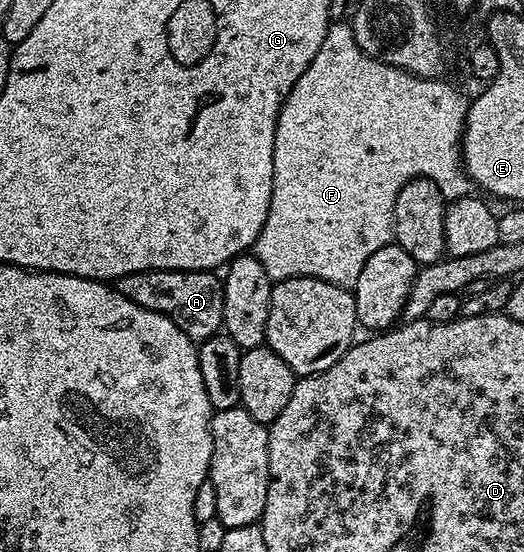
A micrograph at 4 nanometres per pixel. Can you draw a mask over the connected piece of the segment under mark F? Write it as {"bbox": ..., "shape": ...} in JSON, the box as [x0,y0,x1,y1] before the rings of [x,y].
{"bbox":[253,21,473,290],"shape":[[[335,21],[328,25],[325,39],[321,39],[321,47],[317,55],[313,55],[313,63],[305,67],[301,79],[289,91],[285,103],[277,119],[275,146],[273,147],[273,195],[269,203],[269,215],[265,215],[265,227],[261,227],[261,235],[257,235],[253,246],[253,255],[265,267],[272,282],[284,281],[290,277],[316,277],[325,283],[333,283],[342,289],[354,290],[357,279],[365,263],[373,255],[373,251],[381,251],[381,247],[392,244],[395,228],[393,227],[393,203],[397,203],[397,195],[405,183],[415,177],[428,177],[443,192],[448,202],[456,201],[459,197],[468,196],[472,192],[473,182],[465,175],[461,160],[461,142],[463,125],[467,122],[468,98],[463,98],[449,82],[444,79],[418,77],[398,69],[392,65],[373,59],[361,47],[355,38],[355,30],[347,21]]]}

